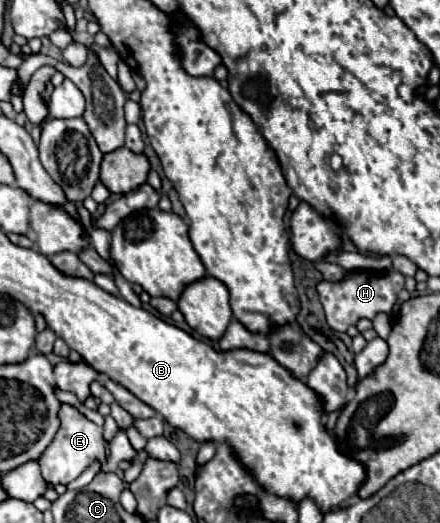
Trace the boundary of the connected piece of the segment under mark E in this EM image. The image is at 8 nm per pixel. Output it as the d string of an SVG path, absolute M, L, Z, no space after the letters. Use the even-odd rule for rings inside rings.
M62 403L60 411L58 411L58 419L60 419L60 429L54 437L54 441L46 447L46 451L42 453L42 457L38 459L40 463L40 471L42 477L54 485L64 483L68 485L70 481L74 481L94 459L104 461L106 455L106 445L102 439L102 427L94 425L92 421L86 419L86 415L82 415L74 405Z

